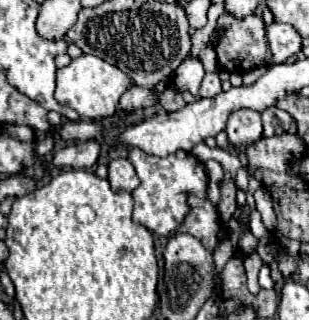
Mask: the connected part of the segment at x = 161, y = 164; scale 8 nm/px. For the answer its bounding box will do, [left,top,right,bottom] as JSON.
[129,148,207,236]

